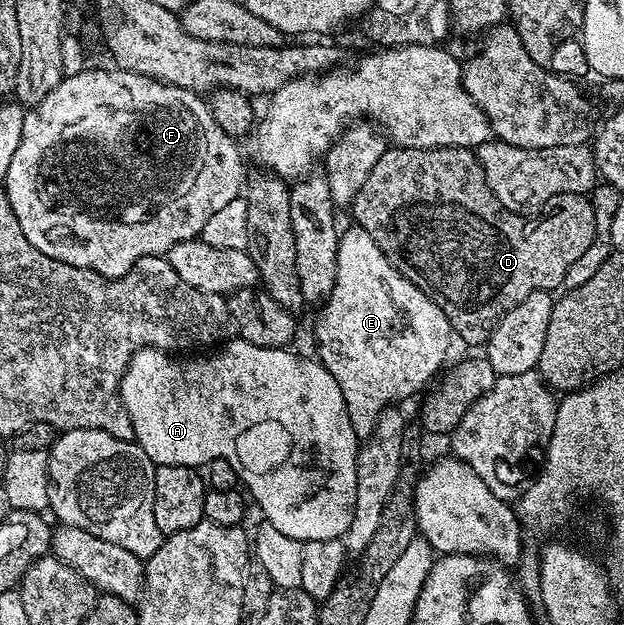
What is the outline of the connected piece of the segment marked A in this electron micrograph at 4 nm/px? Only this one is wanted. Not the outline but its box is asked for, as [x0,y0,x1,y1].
[121,336,359,543]

